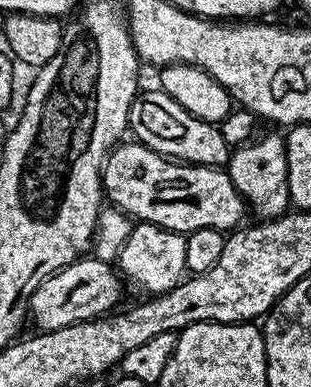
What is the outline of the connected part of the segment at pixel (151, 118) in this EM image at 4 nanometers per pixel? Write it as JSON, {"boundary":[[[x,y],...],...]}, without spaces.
{"boundary":[[[160,89],[142,90],[133,100],[129,110],[128,130],[131,135],[133,131],[132,138],[136,142],[179,163],[188,163],[194,167],[224,168],[229,162],[231,148],[223,137],[220,126],[187,113],[179,101]]]}

